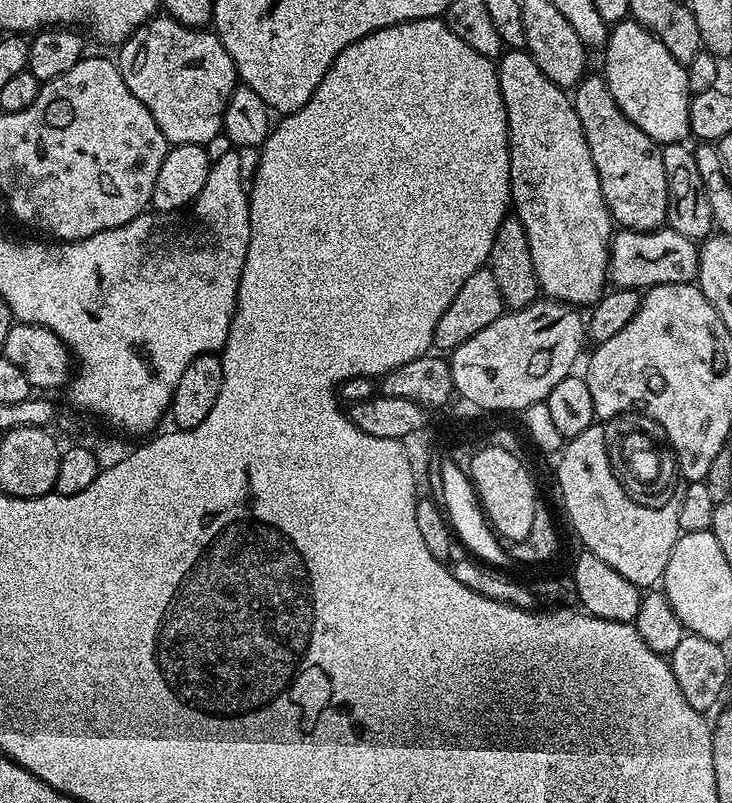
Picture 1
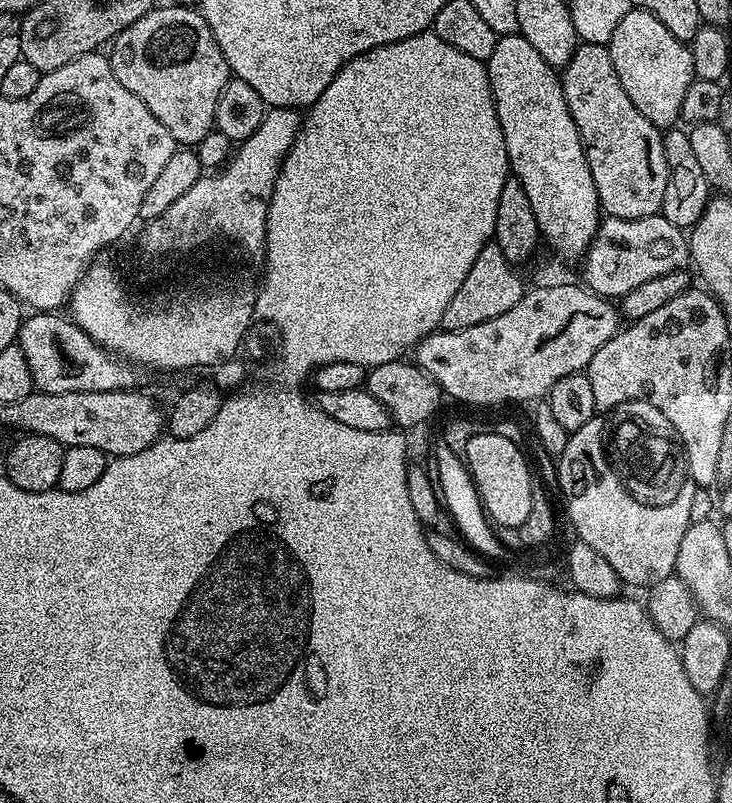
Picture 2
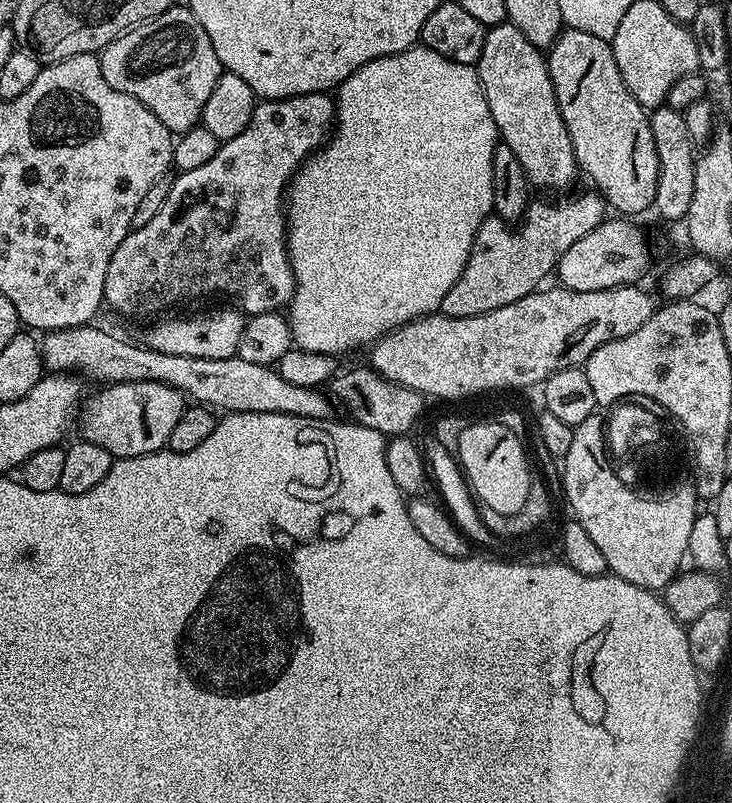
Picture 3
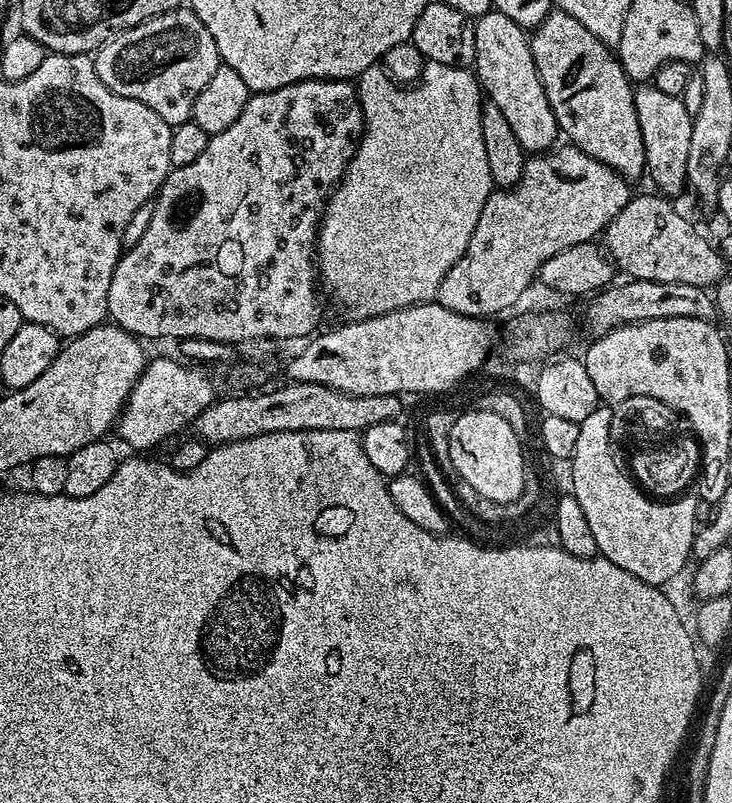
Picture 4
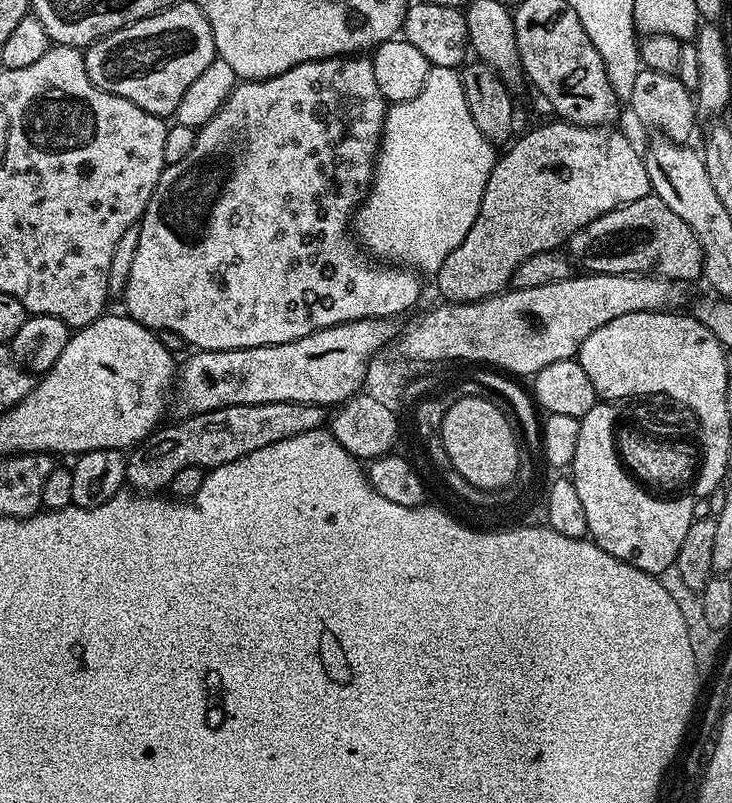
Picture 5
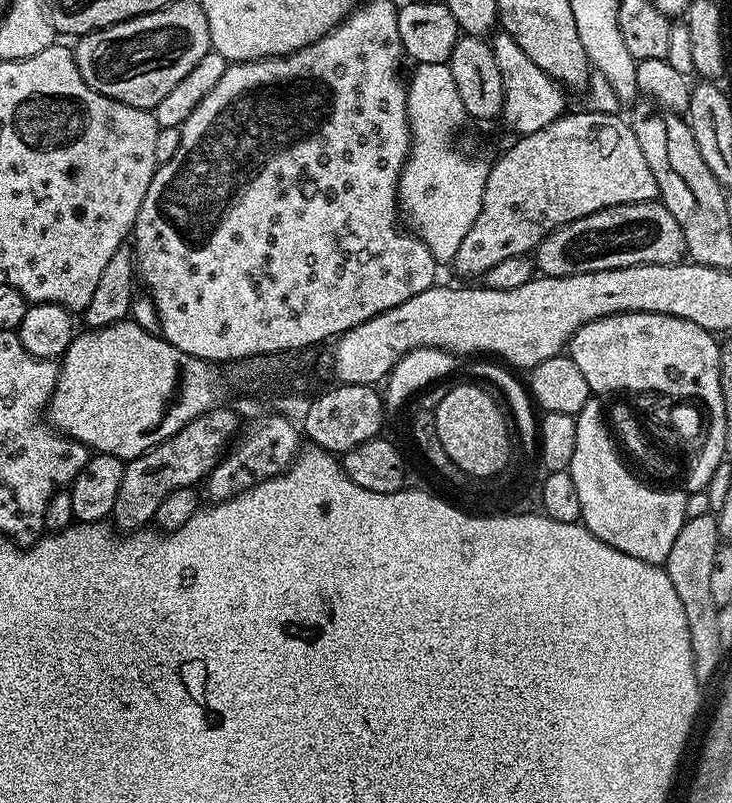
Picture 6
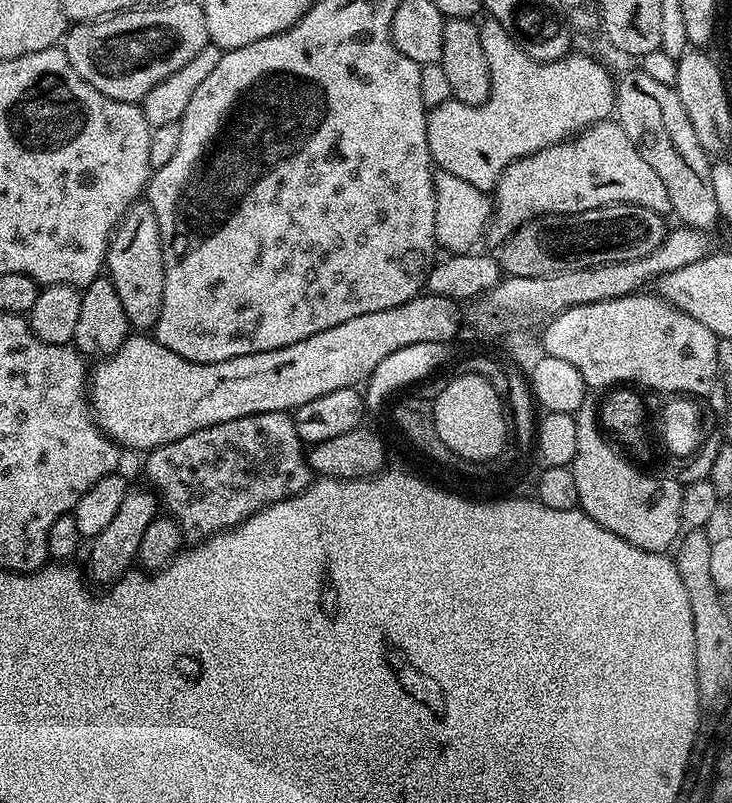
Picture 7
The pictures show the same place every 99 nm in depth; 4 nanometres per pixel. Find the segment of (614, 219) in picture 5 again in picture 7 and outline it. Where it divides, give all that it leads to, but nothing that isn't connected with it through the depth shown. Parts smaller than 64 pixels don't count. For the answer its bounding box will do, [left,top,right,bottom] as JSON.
[499,204,670,278]

